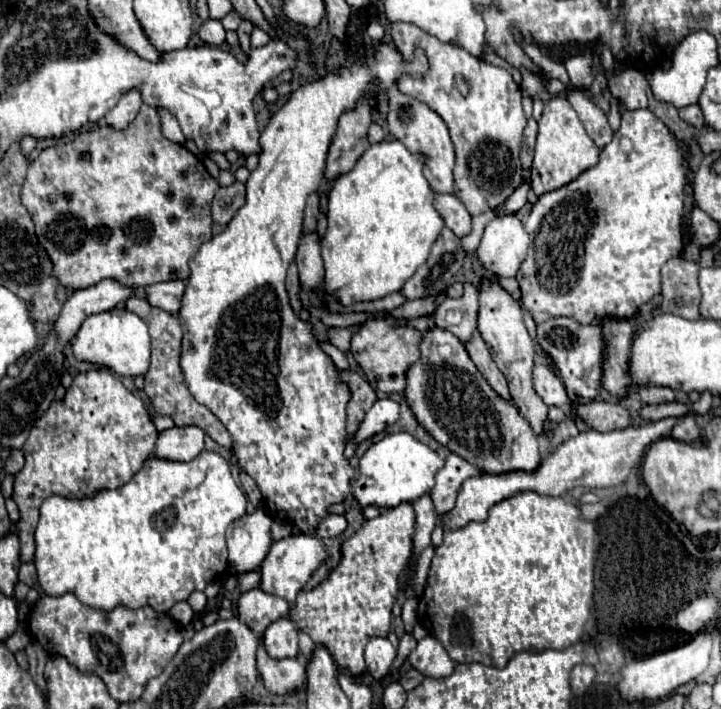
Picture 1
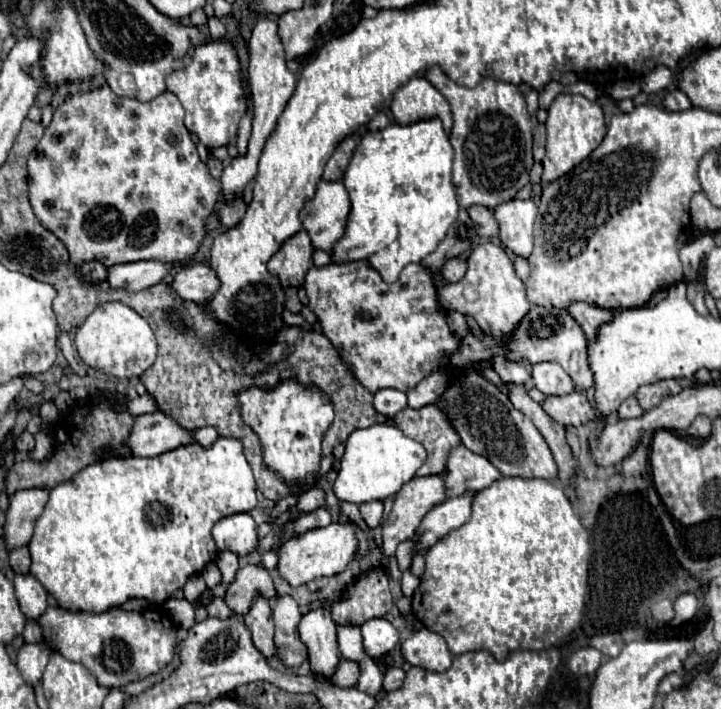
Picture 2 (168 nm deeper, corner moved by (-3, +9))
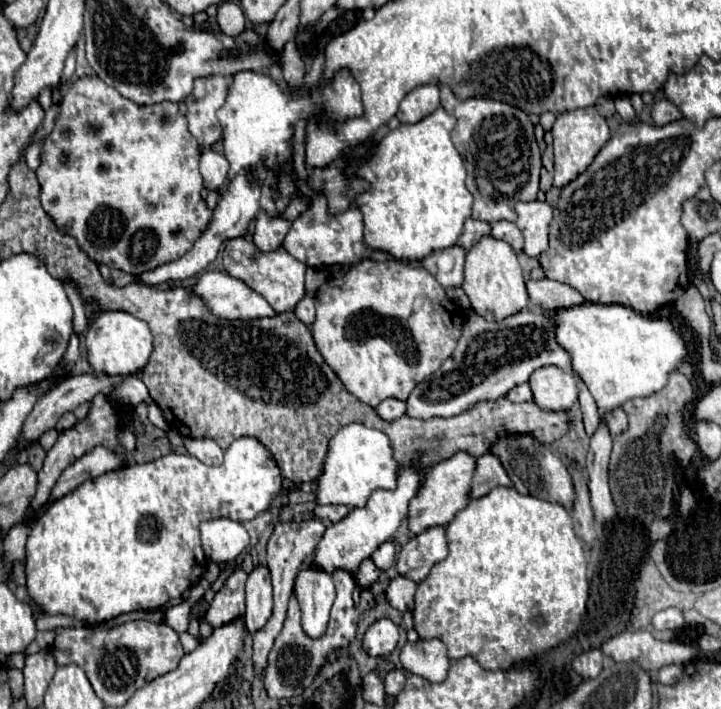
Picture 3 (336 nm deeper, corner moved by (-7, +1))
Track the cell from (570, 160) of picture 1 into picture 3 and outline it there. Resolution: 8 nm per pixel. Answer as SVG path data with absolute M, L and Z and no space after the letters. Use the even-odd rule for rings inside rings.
M584 107L558 115L552 127L552 135L554 135L554 185L562 189L570 181L574 181L580 173L584 173L586 167L594 161L596 153L610 139L610 129L606 119L596 111L596 107Z

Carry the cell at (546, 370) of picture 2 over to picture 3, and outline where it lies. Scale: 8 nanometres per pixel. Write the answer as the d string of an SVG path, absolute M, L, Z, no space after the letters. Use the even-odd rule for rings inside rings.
M546 365L530 375L534 401L544 411L568 411L578 401L578 387L572 373Z

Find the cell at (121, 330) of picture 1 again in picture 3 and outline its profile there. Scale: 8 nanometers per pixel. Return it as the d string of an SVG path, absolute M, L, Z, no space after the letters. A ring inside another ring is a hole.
M102 311L90 323L86 331L88 361L96 373L104 375L124 375L142 371L152 353L152 333L150 327L126 311Z

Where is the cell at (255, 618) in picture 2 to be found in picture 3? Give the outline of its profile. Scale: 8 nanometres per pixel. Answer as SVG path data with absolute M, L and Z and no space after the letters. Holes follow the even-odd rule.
M258 565L252 569L246 581L246 629L250 633L264 627L268 617L272 615L272 583L266 565Z

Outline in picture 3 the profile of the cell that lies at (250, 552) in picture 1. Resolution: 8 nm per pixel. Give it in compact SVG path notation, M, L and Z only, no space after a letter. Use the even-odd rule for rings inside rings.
M226 517L200 523L200 539L204 555L214 563L228 563L248 547L246 529Z

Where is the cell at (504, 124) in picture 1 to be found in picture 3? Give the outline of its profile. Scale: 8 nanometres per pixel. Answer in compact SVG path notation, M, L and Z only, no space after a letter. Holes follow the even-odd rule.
M440 87L440 105L458 119L452 141L466 161L468 191L474 195L472 217L496 223L500 219L516 221L514 203L534 201L540 179L540 149L534 139L534 125L528 115L492 99L460 101L448 87Z

